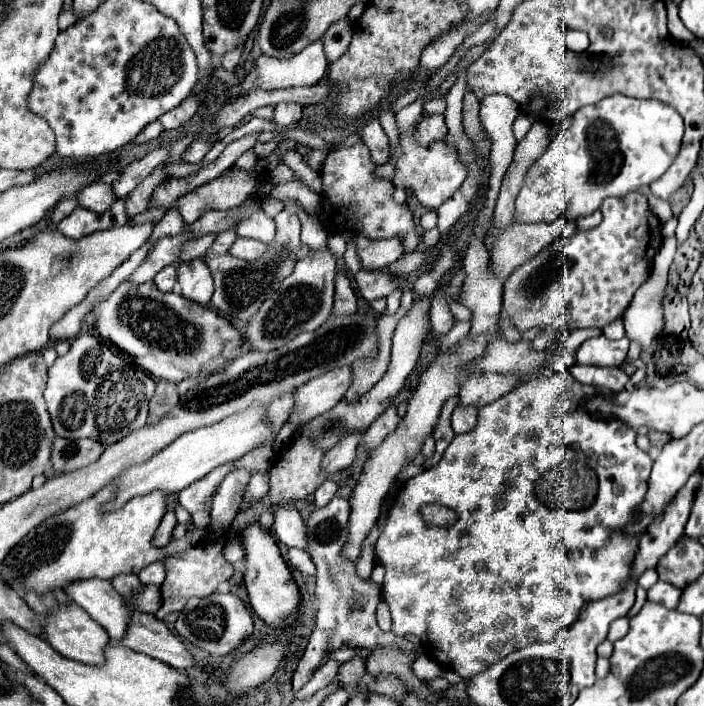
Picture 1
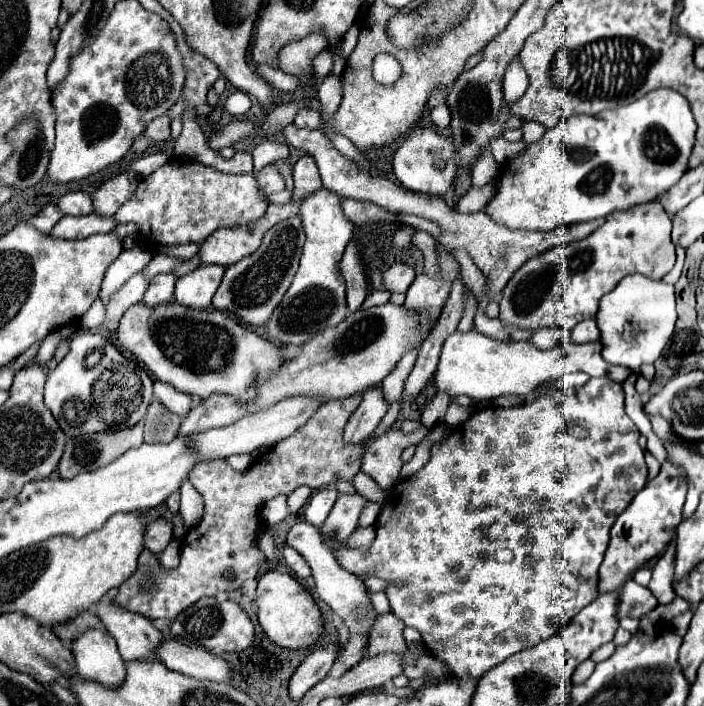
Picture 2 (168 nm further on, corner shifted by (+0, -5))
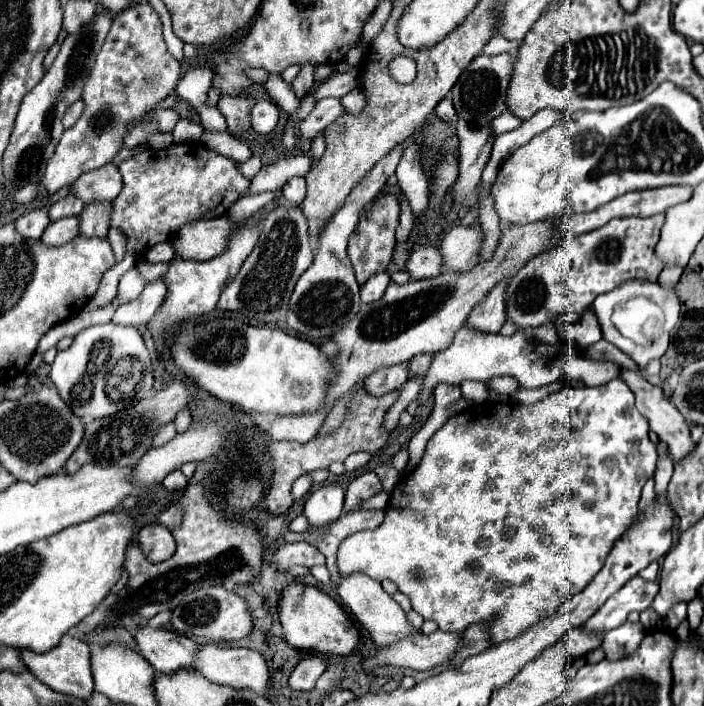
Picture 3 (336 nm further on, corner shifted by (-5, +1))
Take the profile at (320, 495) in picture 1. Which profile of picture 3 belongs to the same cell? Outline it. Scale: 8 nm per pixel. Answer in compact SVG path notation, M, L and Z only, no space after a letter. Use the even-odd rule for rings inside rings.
M323 485L307 499L303 513L307 515L307 519L313 527L331 523L341 515L343 497L345 497L345 493L343 493L341 487Z

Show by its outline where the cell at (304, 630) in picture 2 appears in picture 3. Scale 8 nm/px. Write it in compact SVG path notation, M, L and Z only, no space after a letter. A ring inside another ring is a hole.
M297 581L287 585L281 593L277 611L283 627L283 637L295 649L321 651L323 655L349 655L359 647L359 631L353 621L329 595L325 595L313 585L303 585Z

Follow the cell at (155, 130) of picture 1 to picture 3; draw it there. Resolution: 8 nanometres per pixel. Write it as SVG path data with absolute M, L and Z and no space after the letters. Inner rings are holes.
M155 109L153 111L153 117L159 123L161 131L173 131L175 123L179 121L179 115L173 109Z

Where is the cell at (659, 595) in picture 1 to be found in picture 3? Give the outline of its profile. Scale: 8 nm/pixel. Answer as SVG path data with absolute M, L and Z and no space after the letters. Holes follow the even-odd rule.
M639 575L635 579L629 579L625 585L627 587L611 595L611 599L607 599L607 603L599 607L599 611L585 623L587 631L607 633L619 627L621 623L627 621L627 615L631 611L639 611L639 613L645 611L653 603L655 595L659 593L657 581L645 581Z

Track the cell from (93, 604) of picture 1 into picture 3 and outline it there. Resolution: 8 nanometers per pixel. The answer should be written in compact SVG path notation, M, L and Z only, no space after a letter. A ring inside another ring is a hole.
M139 627L133 635L139 655L151 663L157 673L177 671L183 667L193 669L197 643L181 633L153 627Z

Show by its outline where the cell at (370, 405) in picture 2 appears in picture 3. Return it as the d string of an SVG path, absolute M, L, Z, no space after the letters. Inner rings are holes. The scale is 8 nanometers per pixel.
M401 363L401 365L393 365L393 367L387 367L387 369L381 369L373 375L369 375L363 383L363 389L369 393L369 395L387 395L391 391L397 391L401 389L401 385L409 379L409 373L407 373L407 363Z

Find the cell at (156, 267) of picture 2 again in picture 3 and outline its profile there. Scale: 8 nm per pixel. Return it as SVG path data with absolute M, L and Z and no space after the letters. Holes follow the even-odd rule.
M133 267L131 271L127 271L127 275L121 277L121 285L119 285L119 295L123 299L123 303L127 301L133 301L145 287L145 279L141 277L141 273Z

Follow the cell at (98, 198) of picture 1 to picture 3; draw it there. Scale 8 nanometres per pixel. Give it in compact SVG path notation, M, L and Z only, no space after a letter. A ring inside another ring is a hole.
M67 195L67 197L63 197L63 199L59 199L59 201L55 201L55 203L51 205L51 209L49 209L49 219L51 219L51 221L57 221L57 219L61 219L61 217L81 215L83 207L85 207L85 203L79 201L79 197Z

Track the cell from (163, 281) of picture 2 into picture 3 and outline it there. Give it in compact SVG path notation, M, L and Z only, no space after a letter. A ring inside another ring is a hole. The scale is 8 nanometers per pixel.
M161 279L147 283L143 293L135 301L125 303L115 311L113 323L131 325L131 327L147 325L153 319L155 311L163 305L165 295L167 295L167 285Z

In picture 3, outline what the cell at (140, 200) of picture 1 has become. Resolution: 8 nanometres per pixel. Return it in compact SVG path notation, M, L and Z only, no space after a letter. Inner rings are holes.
M173 143L167 149L145 149L133 159L127 159L119 165L119 171L123 175L123 191L119 197L113 201L113 215L111 215L111 227L117 227L125 233L127 237L127 255L121 263L115 264L108 269L99 284L97 293L85 305L85 311L91 311L96 308L104 307L117 295L118 285L123 273L133 269L137 263L137 255L141 257L149 247L155 243L167 241L175 231L181 231L187 223L193 223L197 219L213 219L221 217L223 213L229 211L229 207L249 195L249 185L251 181L241 175L237 169L235 161L205 149L201 143Z

